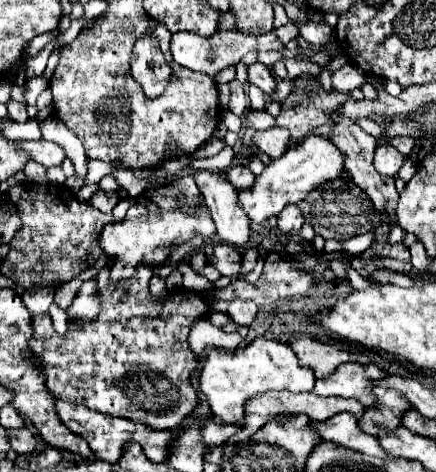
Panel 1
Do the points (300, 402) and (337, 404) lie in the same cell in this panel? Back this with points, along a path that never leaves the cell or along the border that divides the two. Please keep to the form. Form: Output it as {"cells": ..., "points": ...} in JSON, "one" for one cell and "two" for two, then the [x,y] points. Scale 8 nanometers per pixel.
{"cells":"one","points":[[318,408]]}

